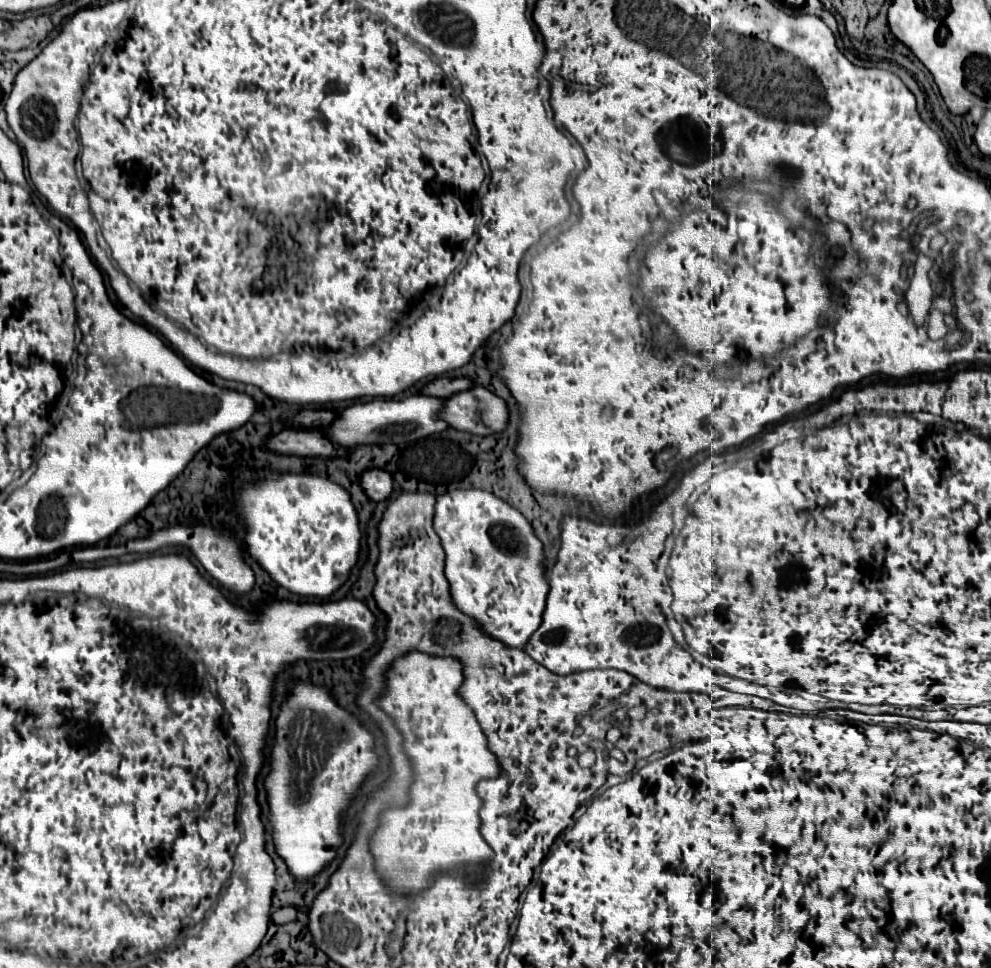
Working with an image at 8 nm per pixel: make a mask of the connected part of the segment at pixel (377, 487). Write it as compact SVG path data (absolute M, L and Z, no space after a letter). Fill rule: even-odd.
M372 468L360 476L360 486L368 496L368 500L380 502L392 494L392 476L386 470Z

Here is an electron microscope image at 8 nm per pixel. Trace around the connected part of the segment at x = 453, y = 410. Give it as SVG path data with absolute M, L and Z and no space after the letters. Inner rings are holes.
M474 386L466 392L458 392L446 398L438 416L452 428L488 436L506 428L508 410L504 400L482 386Z

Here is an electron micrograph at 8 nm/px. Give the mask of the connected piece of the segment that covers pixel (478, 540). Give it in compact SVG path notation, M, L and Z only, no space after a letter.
M458 490L436 496L434 530L446 554L444 574L450 582L450 596L458 610L470 616L482 632L504 642L508 648L524 648L542 622L548 582L542 568L542 542L534 536L530 522L510 504L484 490Z

